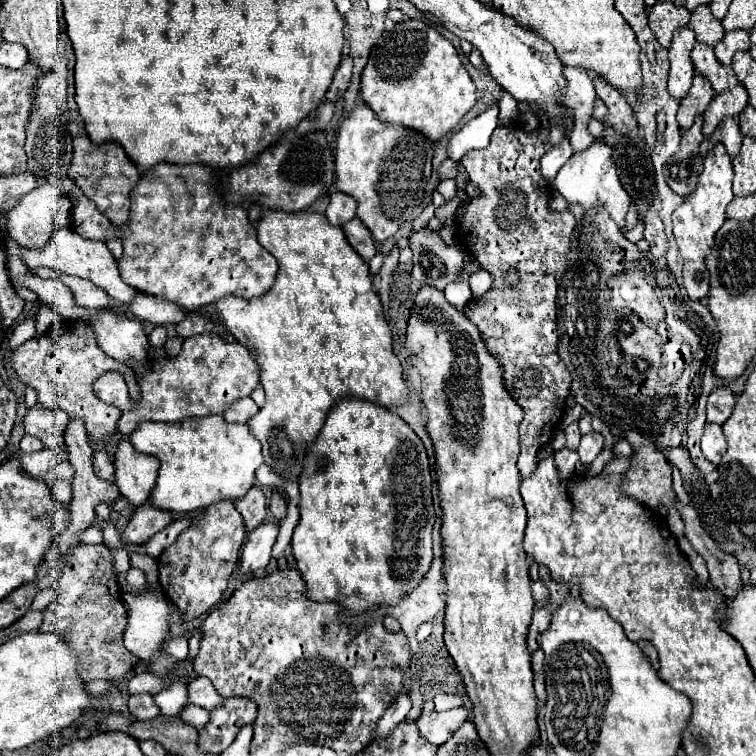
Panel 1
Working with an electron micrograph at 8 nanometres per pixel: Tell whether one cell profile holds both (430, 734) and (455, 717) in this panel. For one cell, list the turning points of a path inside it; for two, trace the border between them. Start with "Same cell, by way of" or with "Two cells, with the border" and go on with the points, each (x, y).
Same cell, by way of (442, 727)

